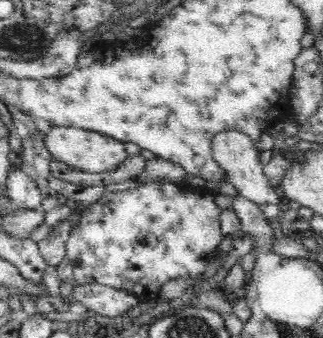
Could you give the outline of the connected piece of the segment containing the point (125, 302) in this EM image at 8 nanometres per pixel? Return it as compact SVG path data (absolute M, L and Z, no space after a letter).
M99 284L76 285L73 300L80 301L89 313L114 318L137 306L139 299L123 288L112 288Z

